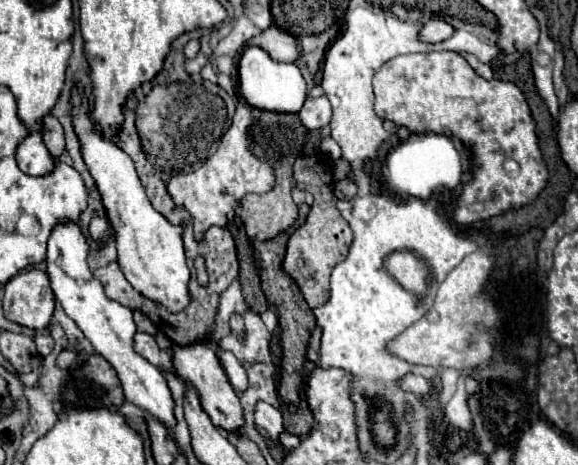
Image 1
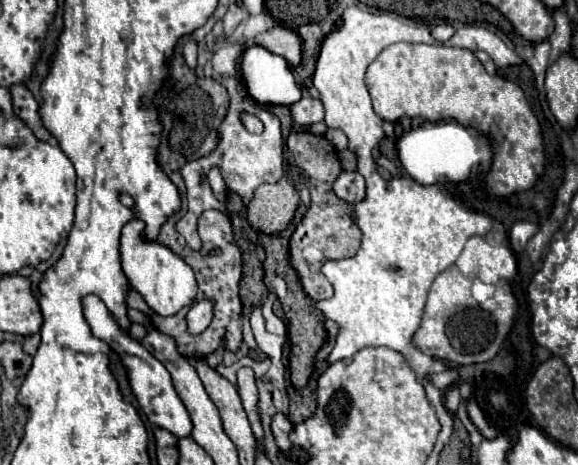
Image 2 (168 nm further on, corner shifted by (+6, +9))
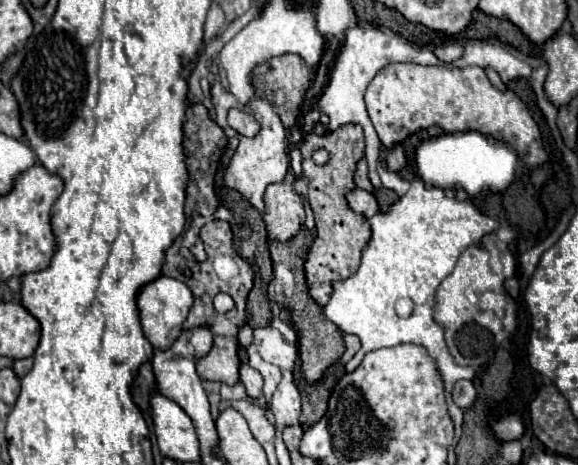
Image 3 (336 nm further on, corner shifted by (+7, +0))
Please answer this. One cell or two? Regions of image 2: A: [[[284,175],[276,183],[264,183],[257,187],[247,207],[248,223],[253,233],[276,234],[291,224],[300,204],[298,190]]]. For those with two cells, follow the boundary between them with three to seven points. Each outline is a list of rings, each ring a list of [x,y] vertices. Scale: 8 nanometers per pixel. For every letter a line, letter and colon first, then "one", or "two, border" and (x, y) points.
A: one

